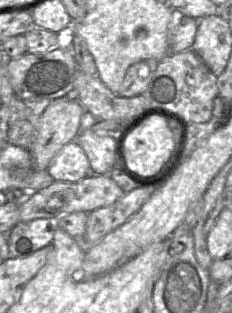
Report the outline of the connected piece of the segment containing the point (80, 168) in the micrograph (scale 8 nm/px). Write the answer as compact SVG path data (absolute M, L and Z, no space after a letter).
M76 140L58 152L47 170L53 180L63 182L77 182L92 174L88 157Z

